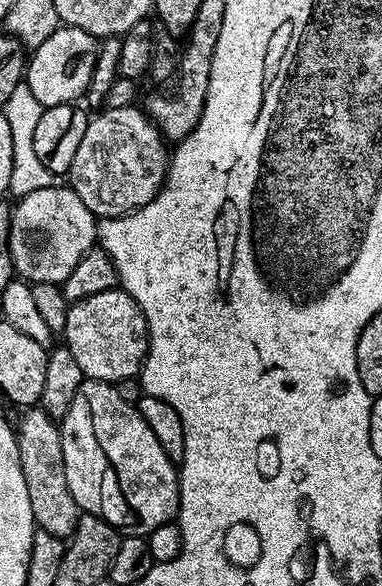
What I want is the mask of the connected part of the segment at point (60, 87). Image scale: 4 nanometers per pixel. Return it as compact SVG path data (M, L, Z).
M62 25L52 35L48 35L48 39L44 39L44 43L40 43L40 47L36 47L29 54L24 84L30 88L32 95L36 95L36 99L43 107L56 107L57 105L69 105L77 102L78 96L82 92L83 96L89 90L92 71L96 67L96 59L98 58L99 44L99 38L88 35L88 31L80 31L71 25Z

